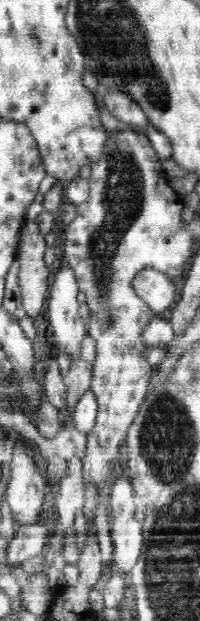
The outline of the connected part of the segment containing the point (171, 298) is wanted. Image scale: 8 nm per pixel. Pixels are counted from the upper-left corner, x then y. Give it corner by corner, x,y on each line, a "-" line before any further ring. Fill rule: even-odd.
145,266
135,273
132,289
155,315
167,315
175,305
175,280
153,267

